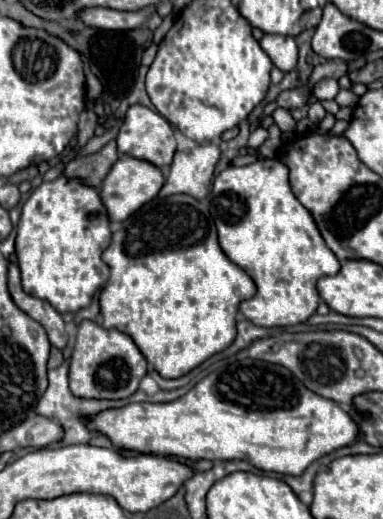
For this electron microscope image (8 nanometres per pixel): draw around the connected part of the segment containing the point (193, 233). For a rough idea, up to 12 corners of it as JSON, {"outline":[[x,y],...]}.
{"outline":[[154,198],[112,232],[104,328],[162,378],[236,336],[252,278],[208,206]]}

